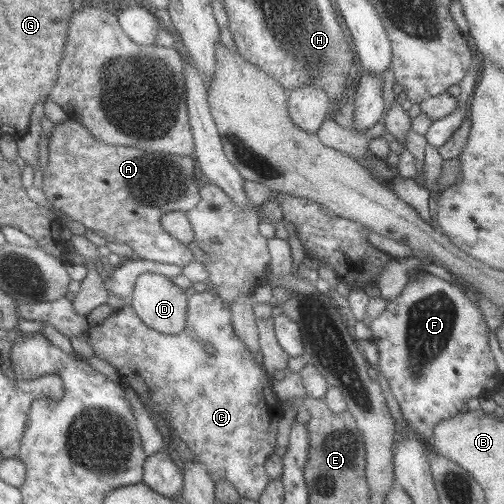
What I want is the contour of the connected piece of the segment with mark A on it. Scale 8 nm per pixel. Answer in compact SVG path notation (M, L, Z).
M68 119L54 124L48 146L48 163L41 192L56 209L81 222L87 229L103 236L114 236L116 241L128 244L139 259L184 268L194 261L187 243L180 242L161 225L161 216L170 211L186 211L200 201L203 178L193 156L166 155L126 146L112 146L92 137L82 123Z

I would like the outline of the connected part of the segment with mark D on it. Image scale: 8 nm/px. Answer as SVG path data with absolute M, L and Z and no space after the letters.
M145 272L137 278L131 305L146 326L161 334L180 334L187 325L187 309L190 301L184 291L167 276Z

